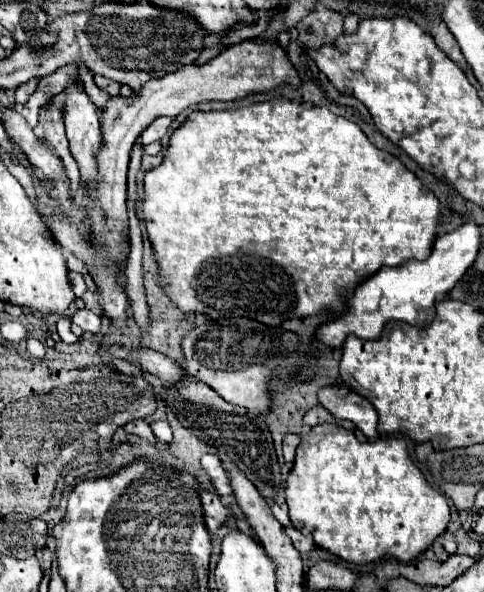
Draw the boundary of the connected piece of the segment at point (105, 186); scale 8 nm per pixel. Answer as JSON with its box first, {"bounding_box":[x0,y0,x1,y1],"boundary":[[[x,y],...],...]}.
{"bounding_box":[79,39,299,269],"boundary":[[[251,39],[251,41],[243,41],[239,45],[231,45],[227,49],[223,49],[223,53],[219,53],[215,59],[211,59],[205,65],[183,65],[183,69],[177,69],[171,75],[165,75],[161,79],[151,79],[147,81],[147,85],[143,85],[143,89],[139,93],[131,93],[129,99],[117,95],[111,97],[107,101],[107,105],[101,111],[101,137],[103,137],[103,145],[99,147],[99,157],[97,157],[97,165],[99,165],[99,193],[95,193],[95,199],[91,197],[91,193],[87,193],[85,189],[79,189],[79,197],[81,197],[81,205],[87,209],[87,219],[91,221],[91,237],[95,237],[95,245],[99,245],[99,253],[103,253],[103,257],[111,257],[111,261],[117,261],[115,265],[119,265],[119,269],[123,269],[123,265],[129,259],[129,223],[127,223],[127,193],[125,193],[125,183],[127,183],[127,167],[129,167],[129,153],[131,147],[135,143],[135,139],[157,119],[157,117],[177,117],[181,111],[195,107],[199,103],[205,101],[237,101],[237,99],[245,99],[247,95],[253,93],[267,93],[279,85],[291,85],[291,87],[299,87],[299,77],[295,67],[291,65],[285,49],[277,43],[277,41],[263,41],[263,39]]]}

